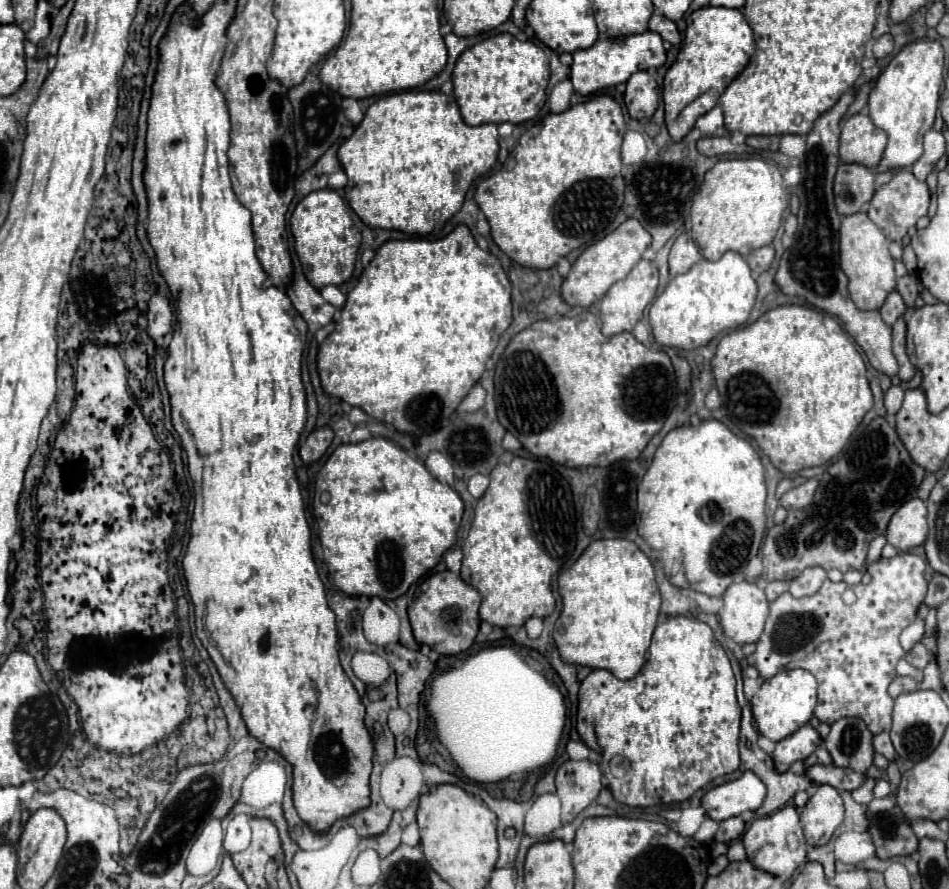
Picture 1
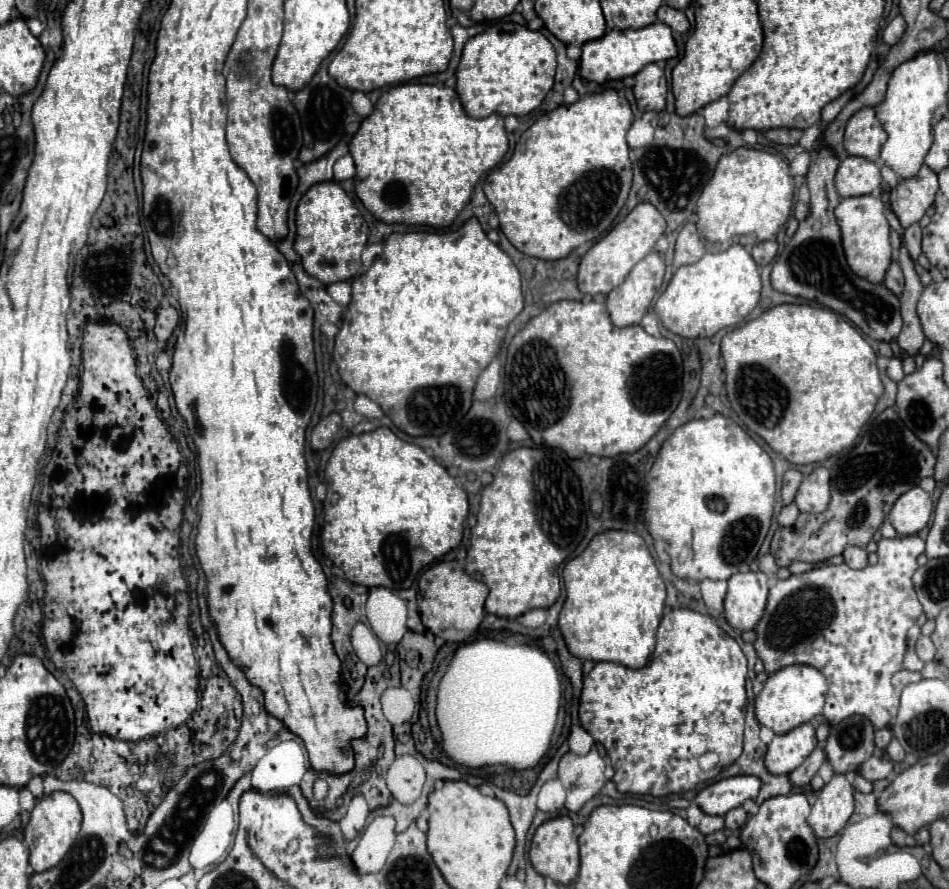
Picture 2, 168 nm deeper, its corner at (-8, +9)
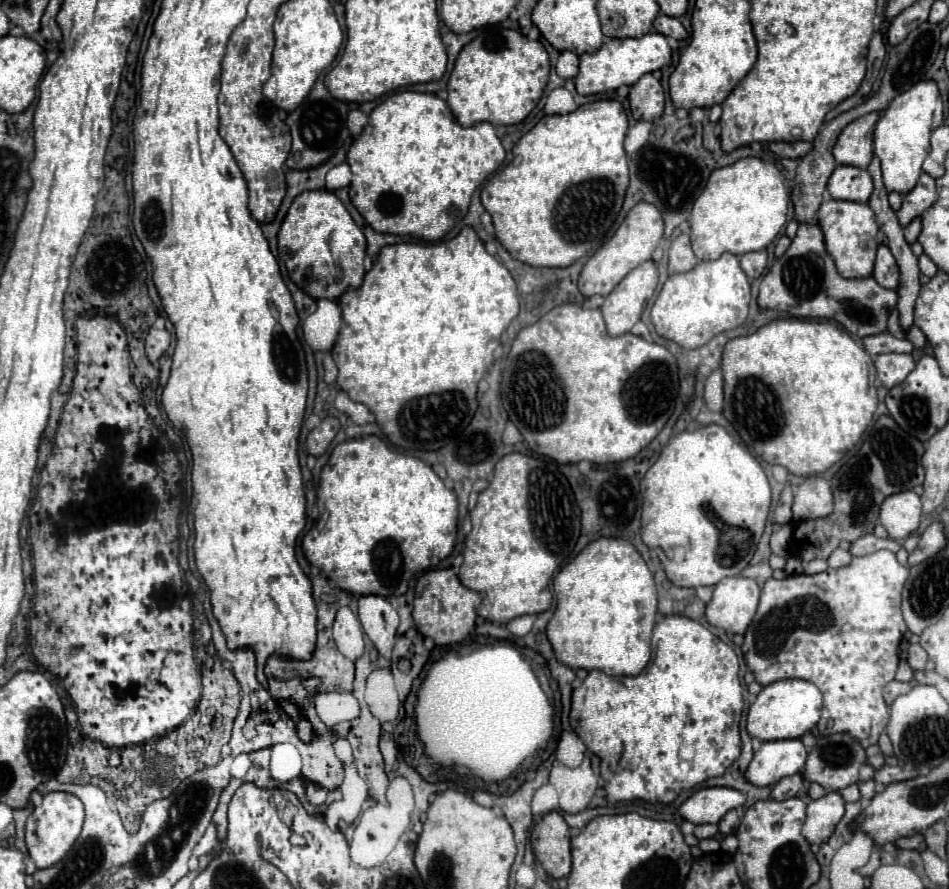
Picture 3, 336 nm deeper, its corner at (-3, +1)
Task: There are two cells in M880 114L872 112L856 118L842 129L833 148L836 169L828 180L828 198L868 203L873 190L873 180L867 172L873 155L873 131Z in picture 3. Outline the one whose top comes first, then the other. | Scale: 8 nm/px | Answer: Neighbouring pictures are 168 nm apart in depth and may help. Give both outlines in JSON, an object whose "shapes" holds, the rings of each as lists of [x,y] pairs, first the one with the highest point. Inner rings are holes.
{"shapes":[[[[877,112],[865,114],[842,129],[833,148],[836,165],[868,168],[873,155],[873,131],[879,117]]],[[[836,165],[828,180],[828,198],[868,203],[872,195],[873,180],[867,169],[857,166]]]]}

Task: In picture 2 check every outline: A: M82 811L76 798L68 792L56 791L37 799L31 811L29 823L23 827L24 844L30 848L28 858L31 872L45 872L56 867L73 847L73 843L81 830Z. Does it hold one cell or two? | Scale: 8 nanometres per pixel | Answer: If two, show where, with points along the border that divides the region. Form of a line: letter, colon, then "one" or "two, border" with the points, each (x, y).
A: one

